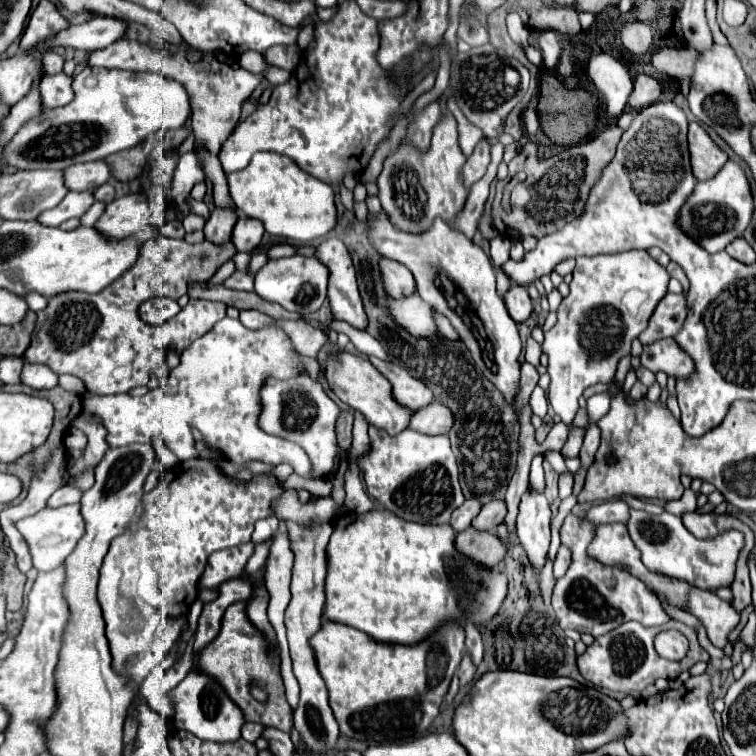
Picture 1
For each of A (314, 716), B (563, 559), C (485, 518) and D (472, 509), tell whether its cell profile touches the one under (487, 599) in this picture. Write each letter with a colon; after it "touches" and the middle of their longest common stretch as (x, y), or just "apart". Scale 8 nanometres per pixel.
A: touches (326, 570)
B: apart
C: apart
D: touches (452, 528)

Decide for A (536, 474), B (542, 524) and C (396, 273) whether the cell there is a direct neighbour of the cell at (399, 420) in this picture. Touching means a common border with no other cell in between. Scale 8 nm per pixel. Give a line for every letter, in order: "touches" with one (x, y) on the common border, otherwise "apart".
A: apart
B: apart
C: apart

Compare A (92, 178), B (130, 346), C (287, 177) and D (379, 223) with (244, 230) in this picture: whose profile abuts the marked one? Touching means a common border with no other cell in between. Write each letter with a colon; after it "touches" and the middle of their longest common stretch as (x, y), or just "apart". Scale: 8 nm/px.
A: apart
B: touches (233, 246)
C: touches (253, 218)
D: apart

